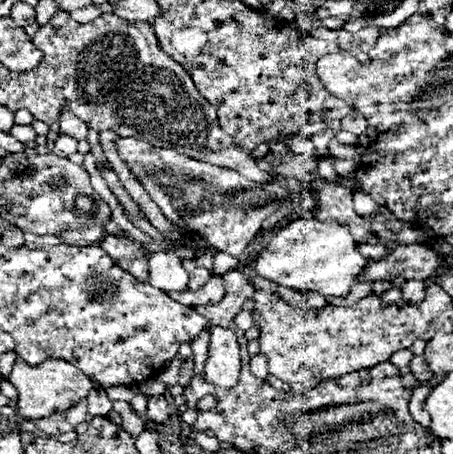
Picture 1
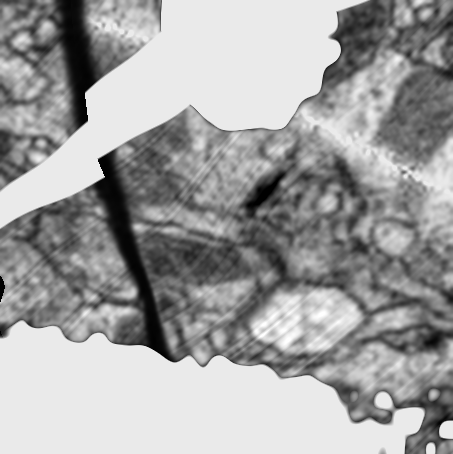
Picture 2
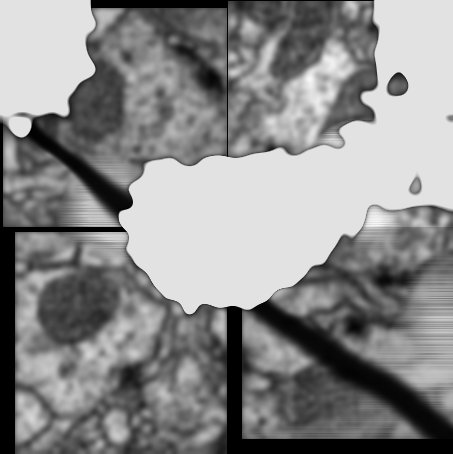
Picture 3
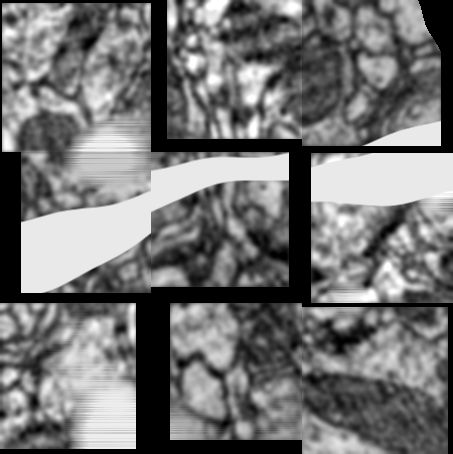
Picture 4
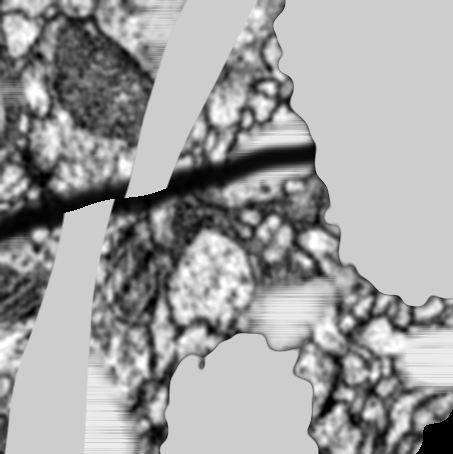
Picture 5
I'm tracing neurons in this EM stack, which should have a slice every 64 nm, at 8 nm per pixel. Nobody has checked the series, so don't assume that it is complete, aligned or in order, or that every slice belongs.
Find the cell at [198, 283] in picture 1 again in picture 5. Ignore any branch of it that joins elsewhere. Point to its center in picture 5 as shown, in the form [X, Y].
[251, 217]

